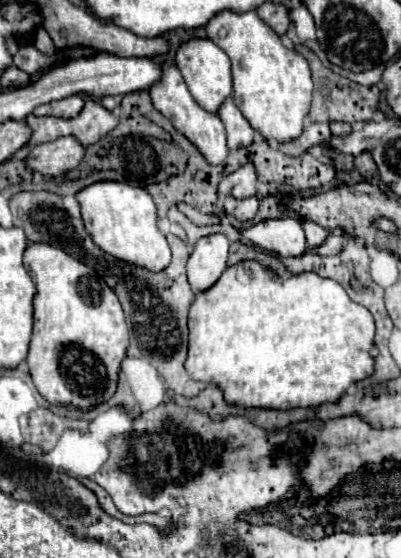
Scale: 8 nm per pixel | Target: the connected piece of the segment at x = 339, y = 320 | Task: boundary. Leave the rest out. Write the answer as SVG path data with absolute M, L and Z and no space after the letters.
M239 261L233 267L227 267L219 281L211 285L207 291L195 295L191 309L189 309L189 353L185 359L185 369L191 379L195 381L205 381L205 383L215 383L223 389L225 397L229 403L243 405L243 407L269 407L269 409L291 409L291 407L313 407L329 401L337 401L341 393L353 383L365 379L373 371L373 357L371 357L371 347L373 347L373 333L375 333L375 321L371 313L353 303L345 289L333 281L333 279L323 279L317 273L299 273L299 275L289 275L289 277L279 277L275 271L259 265L257 261Z

